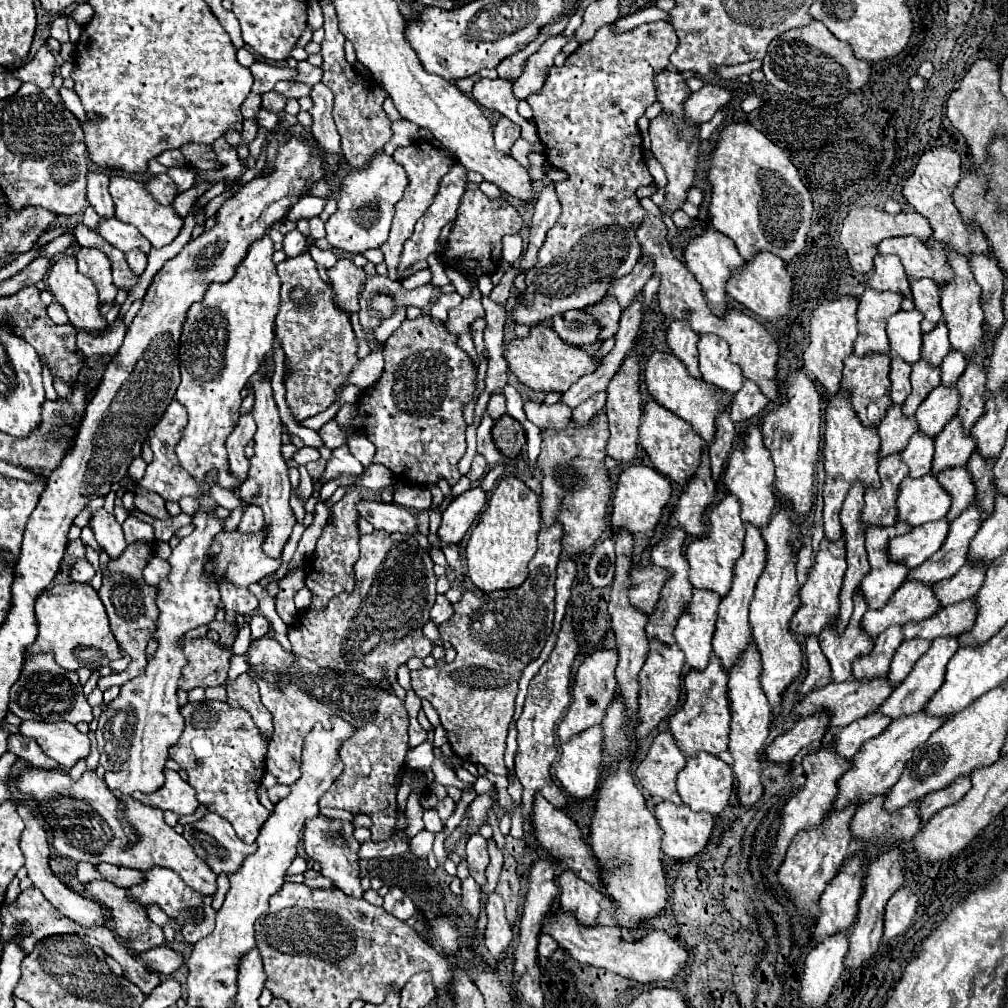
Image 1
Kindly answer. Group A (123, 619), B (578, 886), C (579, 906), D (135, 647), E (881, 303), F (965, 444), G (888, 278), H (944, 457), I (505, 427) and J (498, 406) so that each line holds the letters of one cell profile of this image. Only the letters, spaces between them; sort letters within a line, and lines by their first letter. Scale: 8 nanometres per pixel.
A D
B C
E
F H
G
I
J

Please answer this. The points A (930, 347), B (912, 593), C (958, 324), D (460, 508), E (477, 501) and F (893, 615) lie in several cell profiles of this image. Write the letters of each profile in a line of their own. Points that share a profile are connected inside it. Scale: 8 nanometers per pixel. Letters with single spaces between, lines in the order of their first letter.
A
B F
C
D E

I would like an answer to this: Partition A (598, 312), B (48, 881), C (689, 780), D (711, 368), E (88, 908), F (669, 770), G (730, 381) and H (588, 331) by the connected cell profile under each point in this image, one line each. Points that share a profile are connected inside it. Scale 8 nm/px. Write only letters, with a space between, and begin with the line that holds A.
A
B E
C
D G
F
H

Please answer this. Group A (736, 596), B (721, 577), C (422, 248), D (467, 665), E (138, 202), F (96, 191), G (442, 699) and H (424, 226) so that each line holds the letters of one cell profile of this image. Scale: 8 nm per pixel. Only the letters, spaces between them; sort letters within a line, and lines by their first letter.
A
B
C H
D G
E
F

